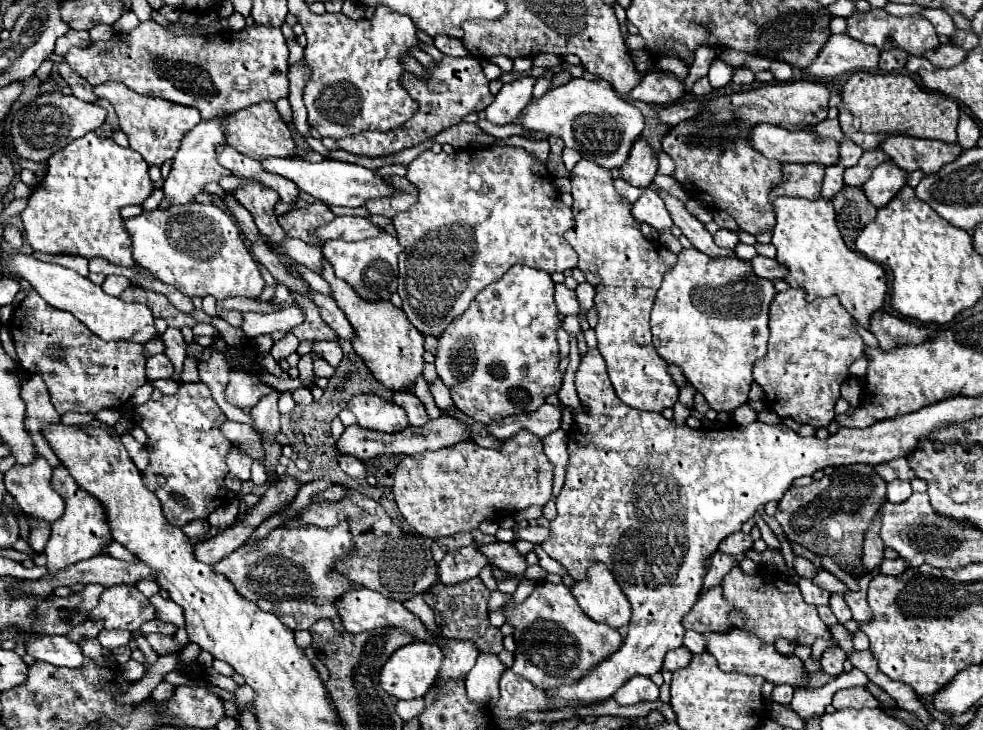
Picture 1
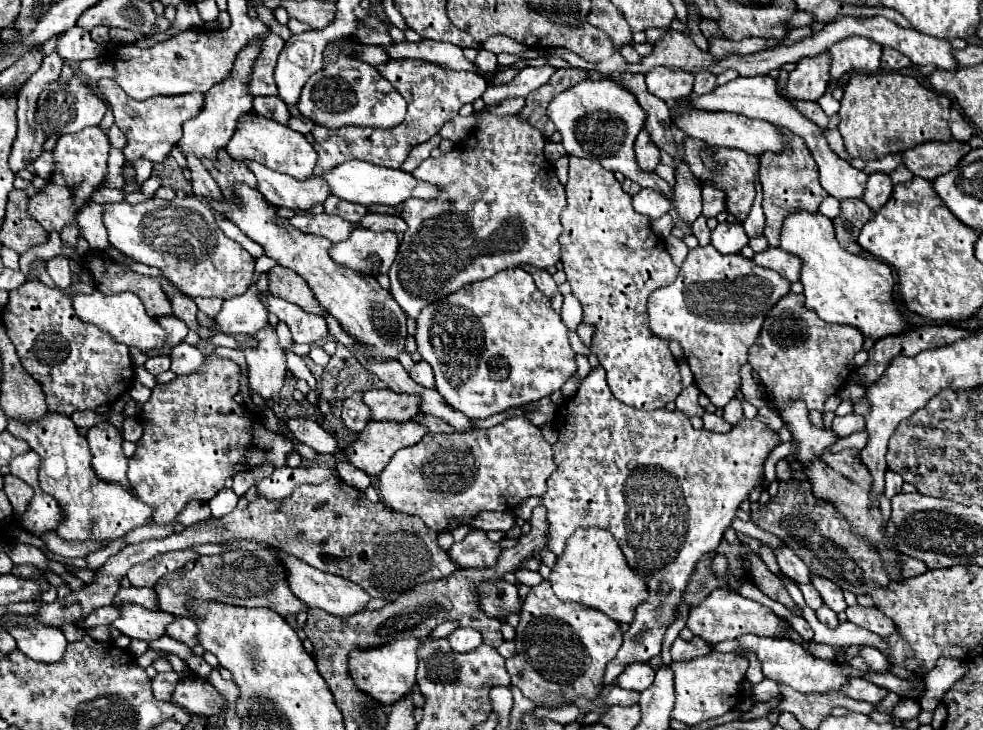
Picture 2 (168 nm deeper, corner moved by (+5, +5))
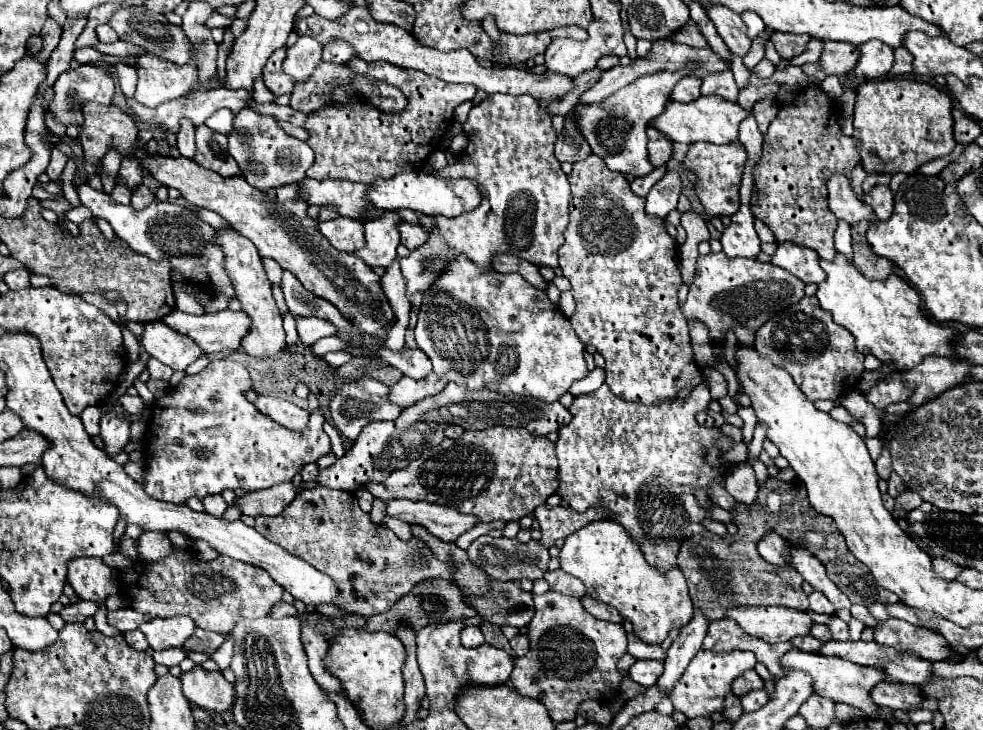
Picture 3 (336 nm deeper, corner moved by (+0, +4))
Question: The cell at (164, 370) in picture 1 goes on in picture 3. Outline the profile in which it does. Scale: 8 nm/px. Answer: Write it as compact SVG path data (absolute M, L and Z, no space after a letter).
M149 357L149 361L147 361L147 371L151 373L153 379L163 379L163 381L169 381L171 375L173 375L171 367L163 365L161 361L157 361L157 359L153 359L153 357Z

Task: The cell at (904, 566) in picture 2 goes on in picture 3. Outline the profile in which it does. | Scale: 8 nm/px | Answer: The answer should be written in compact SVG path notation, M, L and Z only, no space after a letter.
M933 559L933 569L943 579L955 579L963 571L963 567L959 567L947 559Z

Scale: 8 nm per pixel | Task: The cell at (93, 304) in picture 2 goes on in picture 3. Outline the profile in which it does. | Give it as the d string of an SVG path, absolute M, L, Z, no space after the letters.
M161 321L147 323L143 327L145 331L141 345L145 347L145 351L161 363L169 365L173 371L185 371L187 365L205 355L193 339L171 331L171 327L165 327L165 323Z

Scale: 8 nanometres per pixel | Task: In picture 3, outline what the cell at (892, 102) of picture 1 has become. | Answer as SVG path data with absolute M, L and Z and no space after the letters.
M907 79L867 81L857 89L855 133L861 143L863 169L871 173L915 173L921 165L949 155L955 147L951 97L927 83Z

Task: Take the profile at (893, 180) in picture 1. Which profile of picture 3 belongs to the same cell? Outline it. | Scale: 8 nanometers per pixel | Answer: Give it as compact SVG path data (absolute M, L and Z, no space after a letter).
M877 185L871 193L865 195L863 201L867 201L867 205L875 211L879 221L887 221L893 213L893 193L885 185Z

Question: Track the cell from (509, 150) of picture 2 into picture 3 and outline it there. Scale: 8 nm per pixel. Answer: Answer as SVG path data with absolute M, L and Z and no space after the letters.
M489 95L469 111L467 121L469 153L455 165L435 171L439 177L475 179L483 195L475 211L455 219L437 219L437 229L423 247L399 259L407 279L407 295L427 291L455 255L465 253L475 265L491 267L493 255L513 255L539 267L557 267L557 249L565 243L563 231L569 223L569 181L553 155L555 129L551 115L531 95Z

